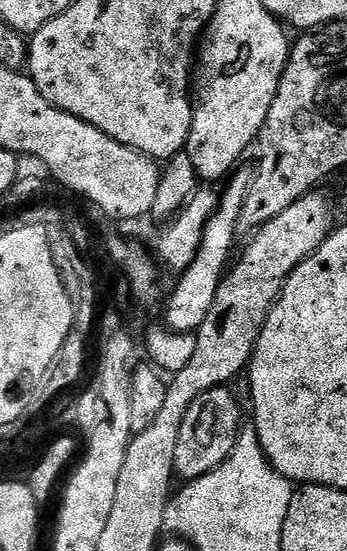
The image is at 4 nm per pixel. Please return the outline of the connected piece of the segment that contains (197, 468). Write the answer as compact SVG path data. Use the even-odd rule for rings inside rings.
M218 386L209 392L201 392L193 404L189 404L189 412L185 412L185 420L181 420L181 436L177 436L177 452L175 453L175 473L183 480L200 478L216 470L233 452L235 442L239 439L239 402L230 394L227 386Z

